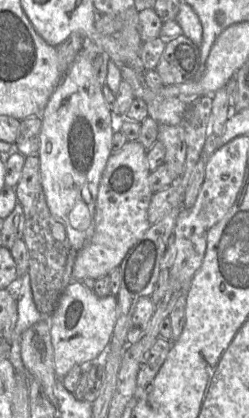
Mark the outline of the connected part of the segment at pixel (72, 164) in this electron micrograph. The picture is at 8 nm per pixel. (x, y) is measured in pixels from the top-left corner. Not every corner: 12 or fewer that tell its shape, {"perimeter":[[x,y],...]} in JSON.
{"perimeter":[[77,56],[40,131],[46,203],[79,252],[94,232],[112,111]]}

